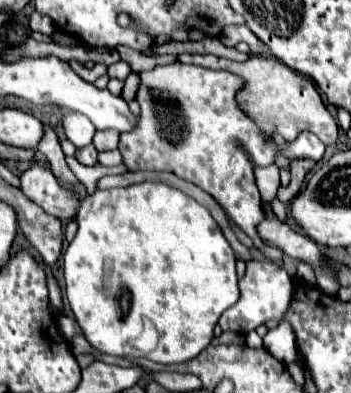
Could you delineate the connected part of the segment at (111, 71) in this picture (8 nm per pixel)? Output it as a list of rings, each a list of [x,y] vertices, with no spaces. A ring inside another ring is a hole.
[[[121,60],[108,67],[107,71],[110,78],[118,78],[120,80],[125,80],[127,76],[131,73],[131,68],[128,63]]]

